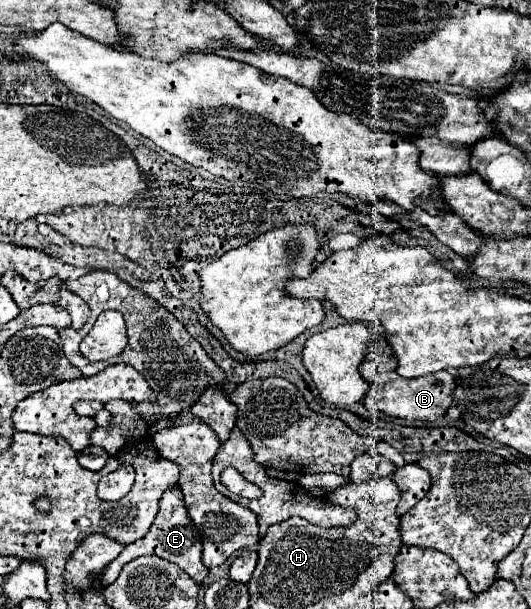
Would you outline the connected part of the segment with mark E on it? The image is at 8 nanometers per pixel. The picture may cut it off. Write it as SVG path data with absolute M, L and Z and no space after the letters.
M172 488L172 490L164 492L162 500L160 500L160 510L158 510L158 514L156 514L156 522L152 524L148 536L136 540L134 544L128 544L128 546L120 552L120 556L104 570L102 580L104 580L106 586L112 584L112 582L118 578L122 566L128 564L130 560L138 558L138 556L160 556L160 558L164 558L164 560L168 560L168 562L180 566L194 582L200 584L200 582L206 578L206 574L208 574L208 568L202 564L200 554L202 554L202 540L200 540L200 534L196 532L196 526L192 524L188 512L186 512L186 506L184 506L184 502L182 502L182 492L180 492L180 488Z

